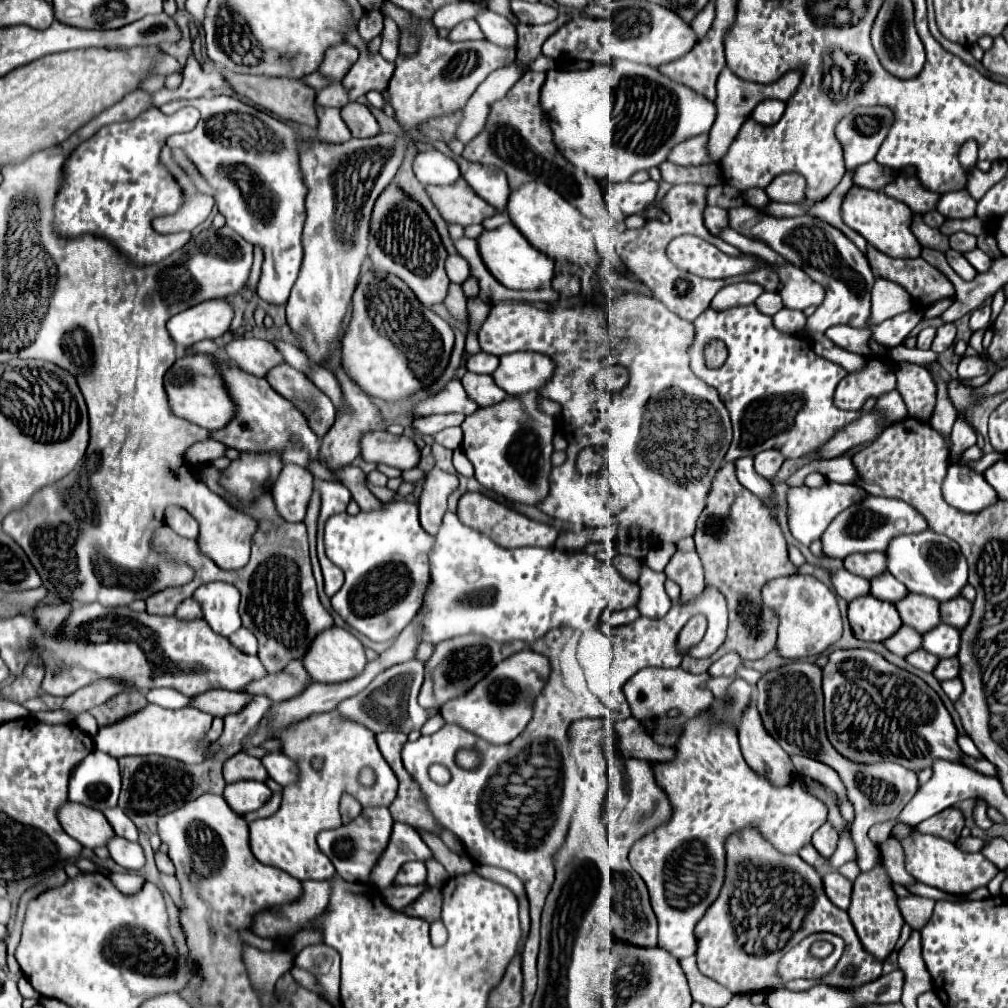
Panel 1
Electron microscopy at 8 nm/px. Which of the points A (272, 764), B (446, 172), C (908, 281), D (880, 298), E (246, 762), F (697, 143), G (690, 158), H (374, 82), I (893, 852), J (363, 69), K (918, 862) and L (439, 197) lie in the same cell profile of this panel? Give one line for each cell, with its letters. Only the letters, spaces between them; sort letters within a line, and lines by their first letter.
A
B
C
D
E
F G
H J
I
K
L

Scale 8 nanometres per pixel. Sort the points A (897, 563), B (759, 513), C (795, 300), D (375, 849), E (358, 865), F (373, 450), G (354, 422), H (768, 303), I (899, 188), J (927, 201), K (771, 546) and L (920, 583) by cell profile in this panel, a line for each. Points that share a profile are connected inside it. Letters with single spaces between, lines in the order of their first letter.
A L
B K
C
D E
F
G
H
I J

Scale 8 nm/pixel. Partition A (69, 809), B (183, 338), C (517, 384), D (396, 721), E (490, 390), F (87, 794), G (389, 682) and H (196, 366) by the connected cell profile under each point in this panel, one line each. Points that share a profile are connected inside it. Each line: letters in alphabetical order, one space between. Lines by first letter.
A
B
C
D G
E
F
H

